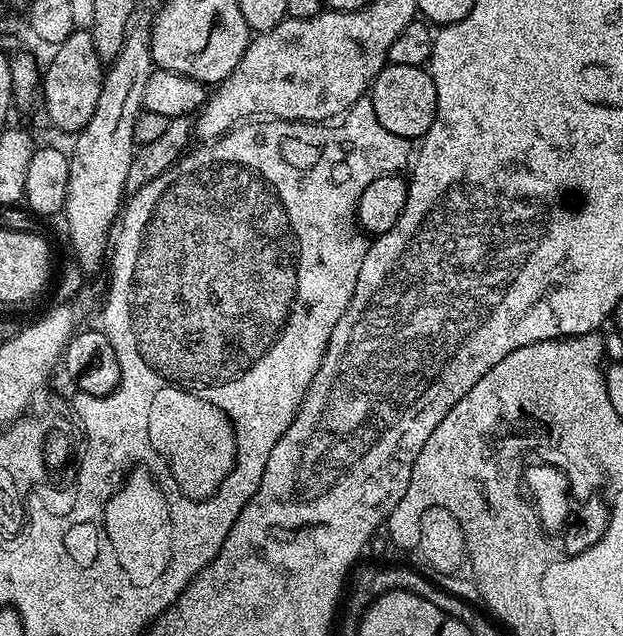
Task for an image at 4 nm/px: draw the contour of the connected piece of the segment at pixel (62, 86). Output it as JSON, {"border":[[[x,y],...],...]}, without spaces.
{"border":[[[76,28],[53,51],[50,58],[50,67],[45,67],[40,78],[40,98],[46,101],[46,114],[50,122],[58,130],[63,130],[69,136],[77,135],[92,120],[92,112],[96,112],[96,100],[100,100],[100,88],[104,77],[104,64],[96,52],[96,44],[92,40],[89,29]]]}

